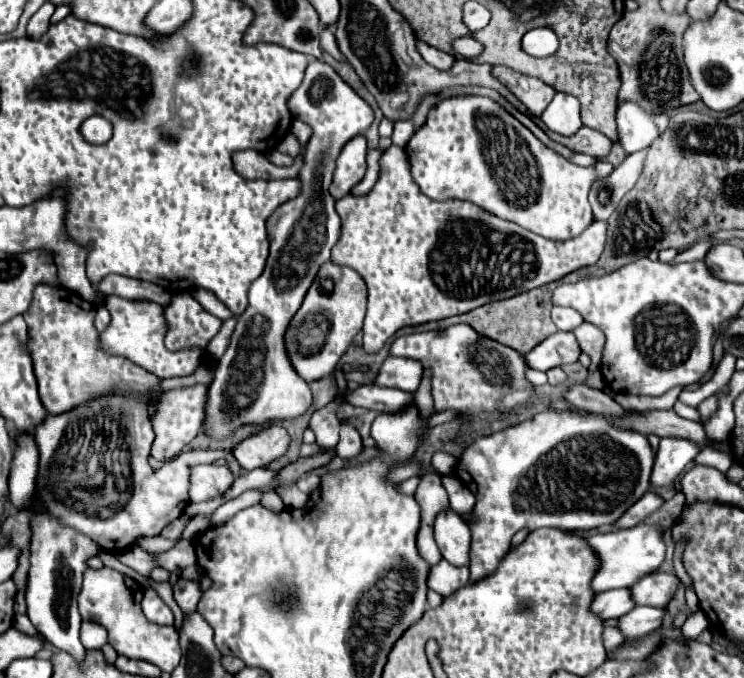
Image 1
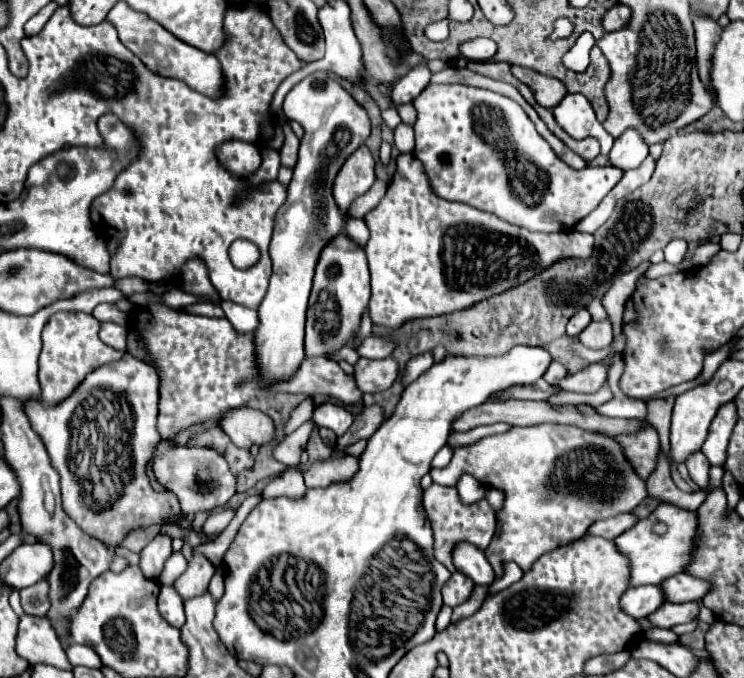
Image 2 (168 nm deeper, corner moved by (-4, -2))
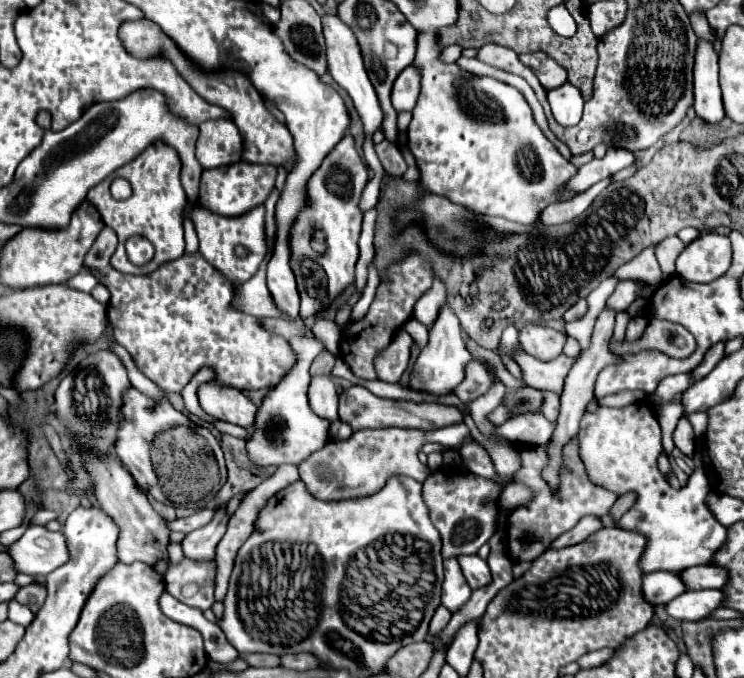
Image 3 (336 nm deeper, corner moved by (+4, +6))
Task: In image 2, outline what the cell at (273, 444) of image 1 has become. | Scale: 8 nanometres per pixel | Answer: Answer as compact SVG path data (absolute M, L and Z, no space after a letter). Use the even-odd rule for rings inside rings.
M238 407L234 411L226 411L226 415L222 415L222 419L220 419L220 429L232 439L232 443L236 447L252 447L254 443L256 445L264 445L274 435L274 423L272 423L272 419L266 413L250 409L250 407Z

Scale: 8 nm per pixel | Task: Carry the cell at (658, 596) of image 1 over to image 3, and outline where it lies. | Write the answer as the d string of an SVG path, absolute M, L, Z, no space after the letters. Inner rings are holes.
M696 565L696 567L684 569L678 575L680 575L680 579L686 583L686 587L690 591L720 589L726 583L726 579L728 579L726 569L716 567L716 565Z

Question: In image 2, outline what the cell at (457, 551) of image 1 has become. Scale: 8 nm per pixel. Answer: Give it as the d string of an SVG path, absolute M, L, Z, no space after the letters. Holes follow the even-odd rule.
M458 543L458 547L454 547L452 551L452 559L454 559L456 569L468 575L476 585L488 587L496 579L494 569L488 563L484 551L480 551L478 547L470 543Z

